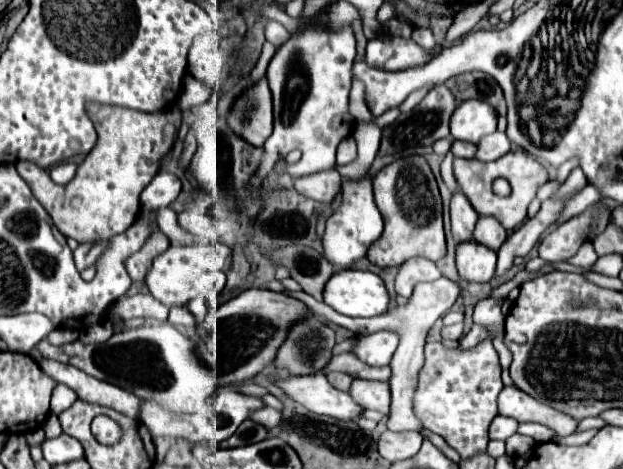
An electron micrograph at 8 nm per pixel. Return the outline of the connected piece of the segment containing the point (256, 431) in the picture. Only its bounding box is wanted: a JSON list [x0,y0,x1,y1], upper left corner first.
[221,419,267,447]

